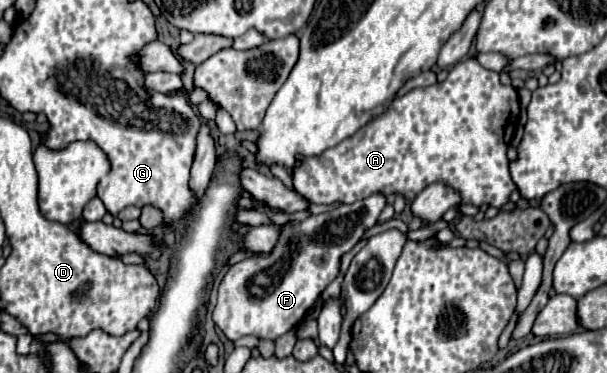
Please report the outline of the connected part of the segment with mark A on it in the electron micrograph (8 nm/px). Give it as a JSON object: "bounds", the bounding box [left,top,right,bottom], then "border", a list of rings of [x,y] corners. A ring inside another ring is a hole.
{"bounds":[293,59,519,207],"border":[[[477,59],[459,61],[451,67],[443,83],[419,87],[403,97],[397,97],[389,109],[361,127],[355,135],[327,149],[317,157],[297,155],[299,165],[293,169],[293,187],[311,203],[353,203],[371,193],[401,193],[405,199],[415,199],[421,189],[435,181],[443,181],[461,193],[463,203],[501,207],[509,201],[515,189],[509,175],[507,145],[513,137],[519,119],[519,97],[511,85],[499,81],[499,73],[489,71]]]}

